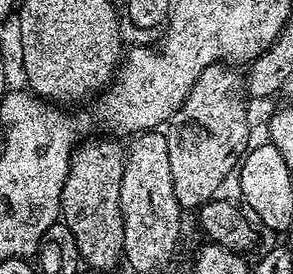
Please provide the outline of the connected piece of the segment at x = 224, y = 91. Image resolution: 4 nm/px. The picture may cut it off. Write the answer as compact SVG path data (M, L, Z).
M215 65L206 67L204 73L192 85L184 105L176 109L170 122L165 124L164 134L168 141L168 166L172 168L172 190L176 193L176 201L183 209L197 209L215 198L218 191L226 183L226 178L235 174L240 160L248 150L246 138L250 135L250 119L246 116L245 94L238 95L238 90L243 90L244 79L237 75L235 68L230 65Z

